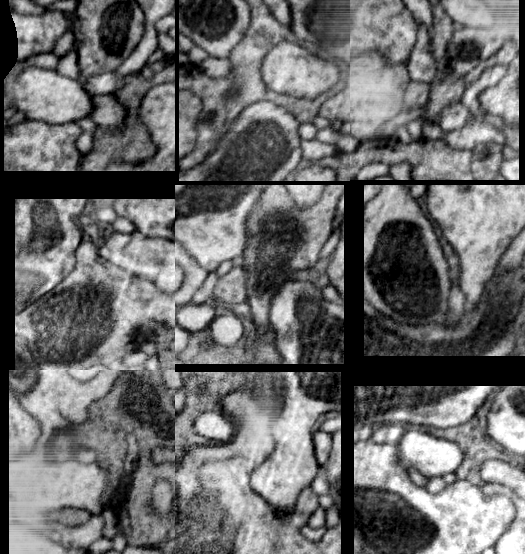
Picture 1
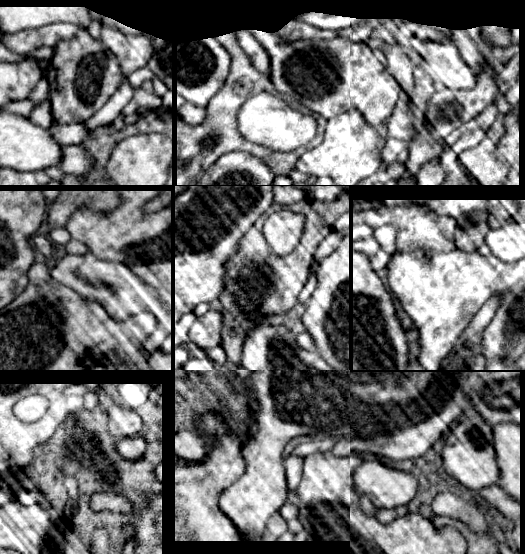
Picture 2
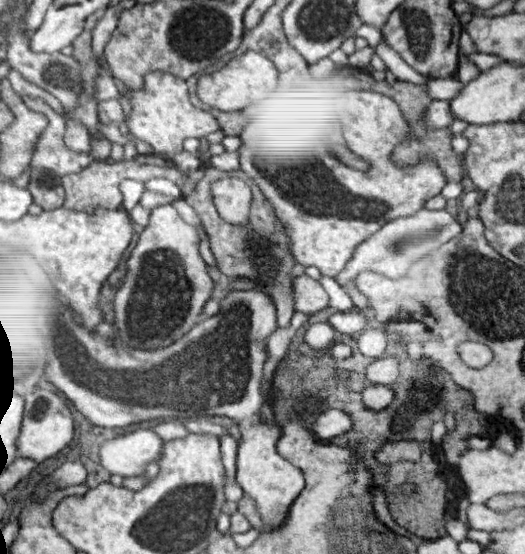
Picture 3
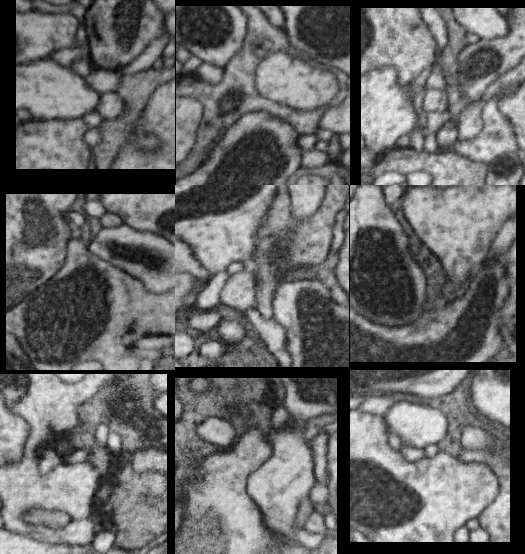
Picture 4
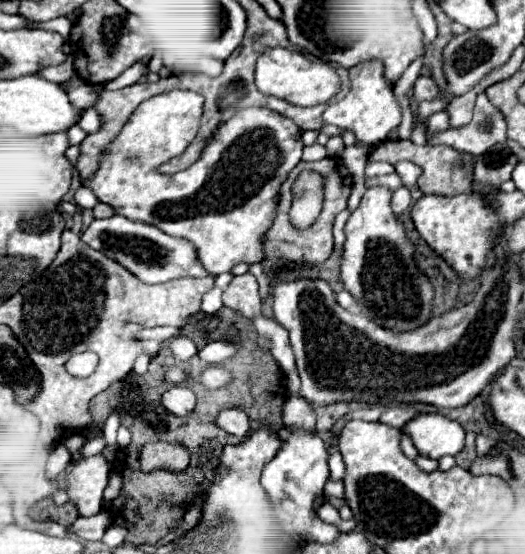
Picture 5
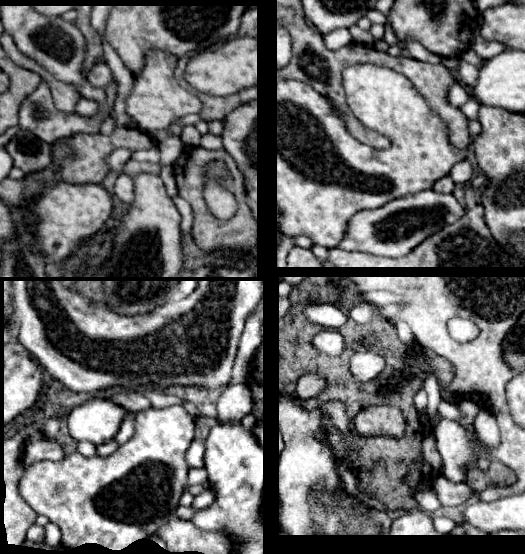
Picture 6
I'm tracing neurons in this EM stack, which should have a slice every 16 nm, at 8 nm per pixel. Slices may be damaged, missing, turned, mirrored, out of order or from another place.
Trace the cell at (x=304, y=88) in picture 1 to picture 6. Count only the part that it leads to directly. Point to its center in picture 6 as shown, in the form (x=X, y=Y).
(x=238, y=63)

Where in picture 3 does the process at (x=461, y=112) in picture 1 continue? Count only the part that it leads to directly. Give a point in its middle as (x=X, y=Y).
(x=77, y=138)

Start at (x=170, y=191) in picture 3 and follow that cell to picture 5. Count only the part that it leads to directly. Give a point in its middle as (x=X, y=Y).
(x=372, y=169)

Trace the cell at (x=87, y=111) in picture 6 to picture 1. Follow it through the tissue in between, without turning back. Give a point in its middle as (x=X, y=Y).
(x=430, y=130)

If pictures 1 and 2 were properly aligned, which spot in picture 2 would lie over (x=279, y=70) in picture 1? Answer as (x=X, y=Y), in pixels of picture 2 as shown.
(x=256, y=121)

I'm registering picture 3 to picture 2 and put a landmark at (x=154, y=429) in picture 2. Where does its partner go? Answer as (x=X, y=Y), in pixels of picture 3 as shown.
(x=352, y=379)

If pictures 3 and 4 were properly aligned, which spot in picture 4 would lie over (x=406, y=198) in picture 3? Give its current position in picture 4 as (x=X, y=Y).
(x=141, y=213)

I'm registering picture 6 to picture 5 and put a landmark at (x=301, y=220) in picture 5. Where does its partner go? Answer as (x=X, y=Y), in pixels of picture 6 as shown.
(x=223, y=209)

